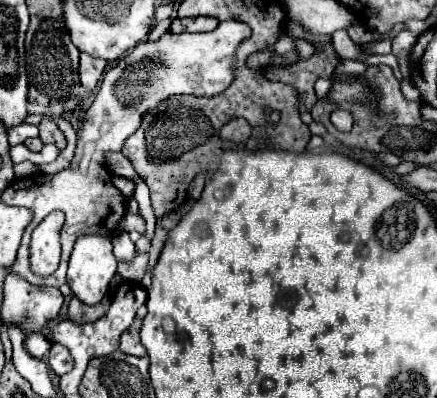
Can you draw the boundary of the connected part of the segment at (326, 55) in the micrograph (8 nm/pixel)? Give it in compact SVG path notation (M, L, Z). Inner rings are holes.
M295 20L289 22L287 34L293 38L307 40L309 44L313 44L317 48L317 52L309 60L291 64L287 68L267 68L267 70L263 68L263 74L269 80L281 80L285 84L291 84L299 92L299 102L301 102L299 110L311 110L311 106L317 100L315 90L313 90L315 80L331 78L331 74L335 72L341 58L337 56L335 48L331 46L331 36L315 36Z

